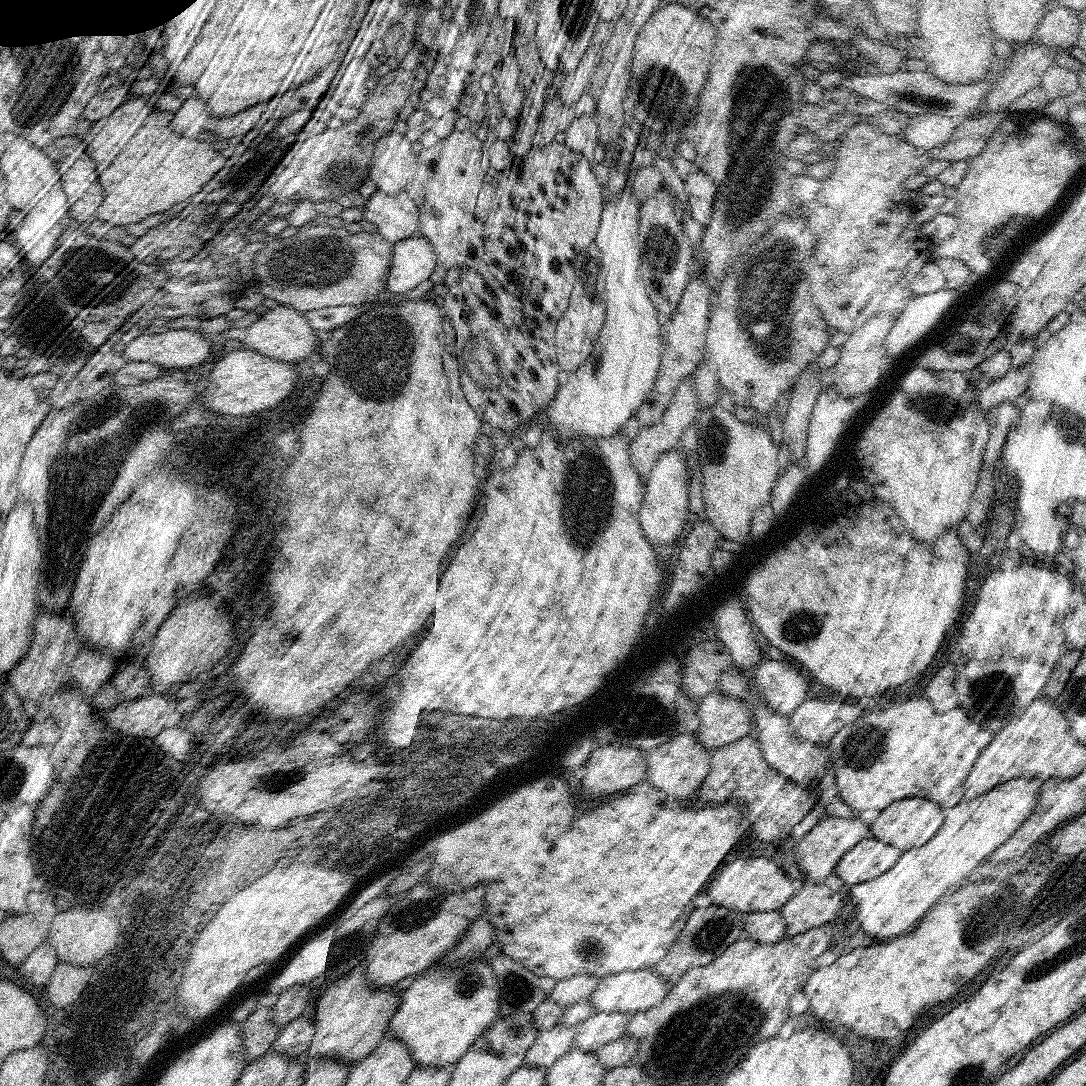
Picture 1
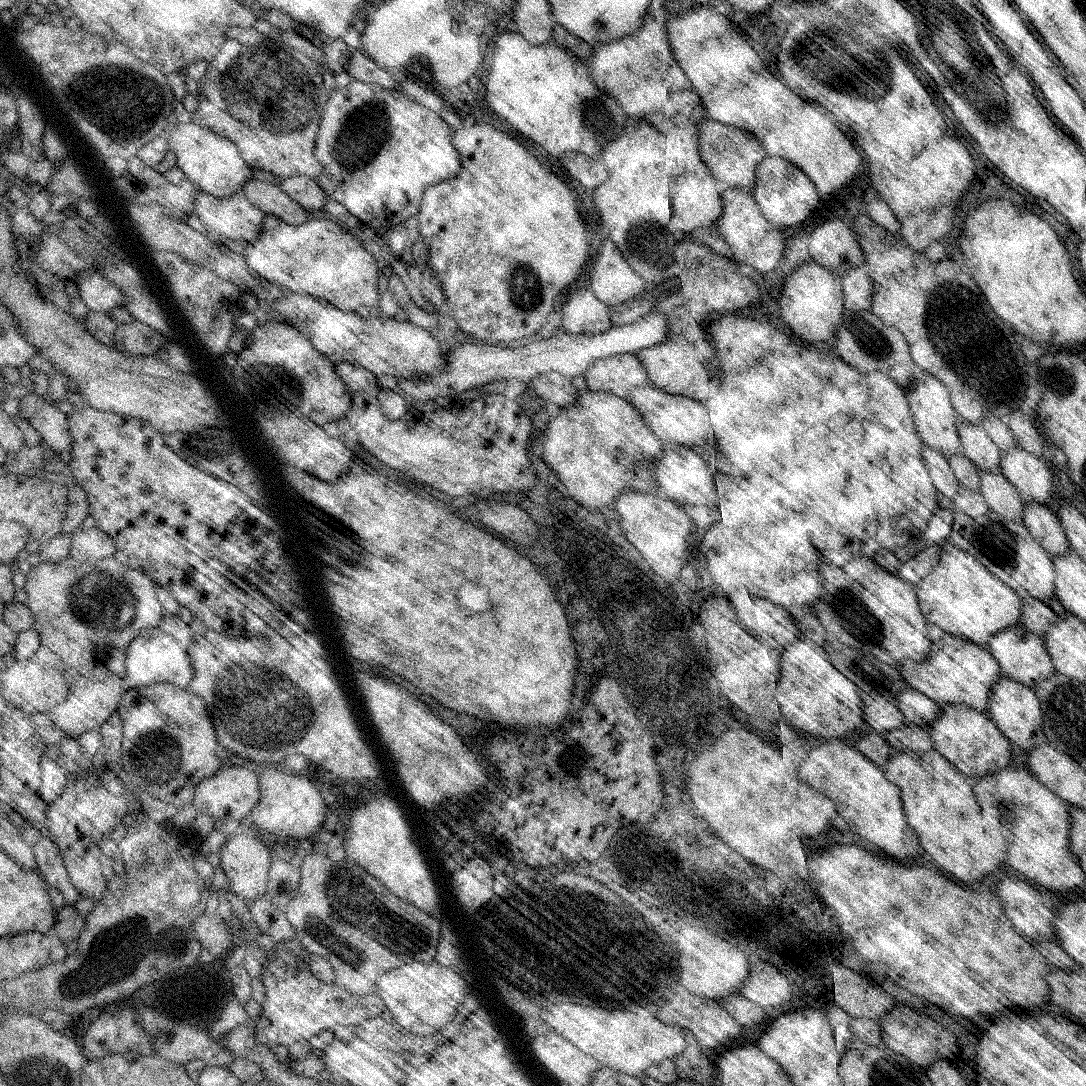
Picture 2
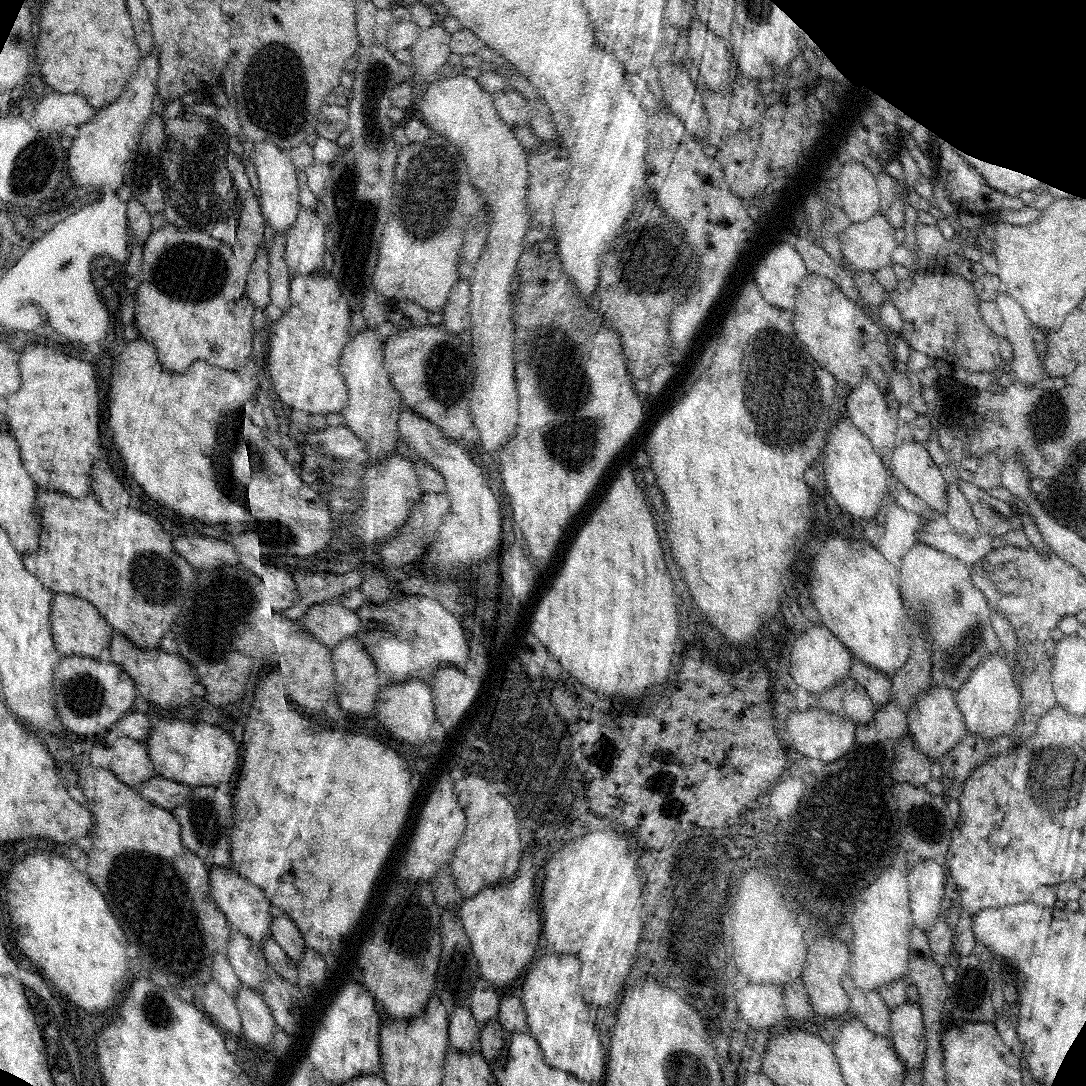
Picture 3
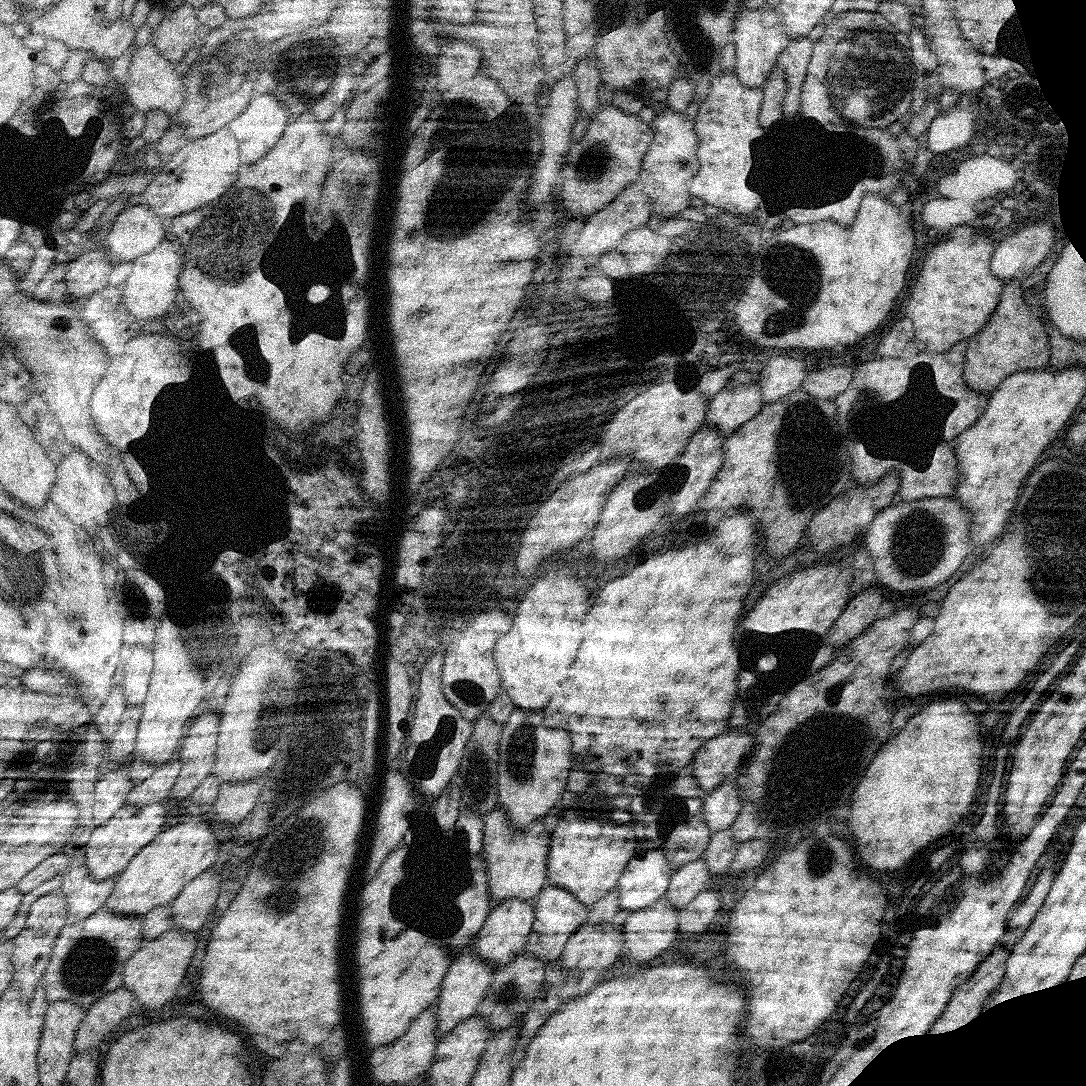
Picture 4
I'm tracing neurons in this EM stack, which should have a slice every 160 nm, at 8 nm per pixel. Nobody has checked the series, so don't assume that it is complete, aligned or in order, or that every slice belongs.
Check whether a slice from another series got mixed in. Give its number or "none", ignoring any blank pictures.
none

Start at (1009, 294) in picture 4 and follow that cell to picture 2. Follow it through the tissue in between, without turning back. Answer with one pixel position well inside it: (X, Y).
(638, 71)

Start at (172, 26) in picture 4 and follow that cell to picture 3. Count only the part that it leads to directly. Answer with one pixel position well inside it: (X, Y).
(859, 191)

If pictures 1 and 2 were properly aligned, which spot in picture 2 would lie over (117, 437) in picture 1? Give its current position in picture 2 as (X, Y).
(351, 907)

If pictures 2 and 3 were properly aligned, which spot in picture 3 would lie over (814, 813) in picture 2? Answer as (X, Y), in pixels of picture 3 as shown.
(608, 1003)

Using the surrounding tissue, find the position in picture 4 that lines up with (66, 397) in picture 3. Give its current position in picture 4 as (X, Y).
(944, 283)

